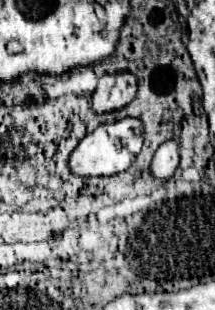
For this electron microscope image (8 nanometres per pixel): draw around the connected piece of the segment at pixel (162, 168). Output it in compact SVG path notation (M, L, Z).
M169 139L165 141L157 151L151 161L151 173L157 179L169 179L179 165L179 143Z

